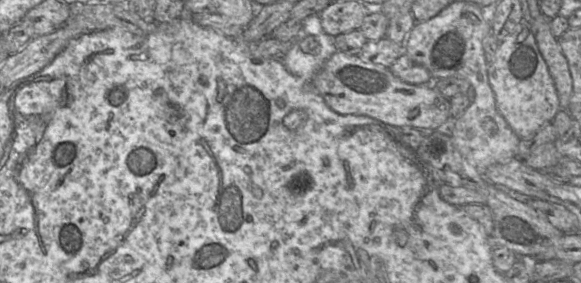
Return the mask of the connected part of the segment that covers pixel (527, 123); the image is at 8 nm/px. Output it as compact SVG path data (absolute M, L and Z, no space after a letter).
M525 22L498 40L498 47L488 64L488 81L494 92L496 106L520 139L532 137L544 124L552 122L561 110L559 96L535 36Z

